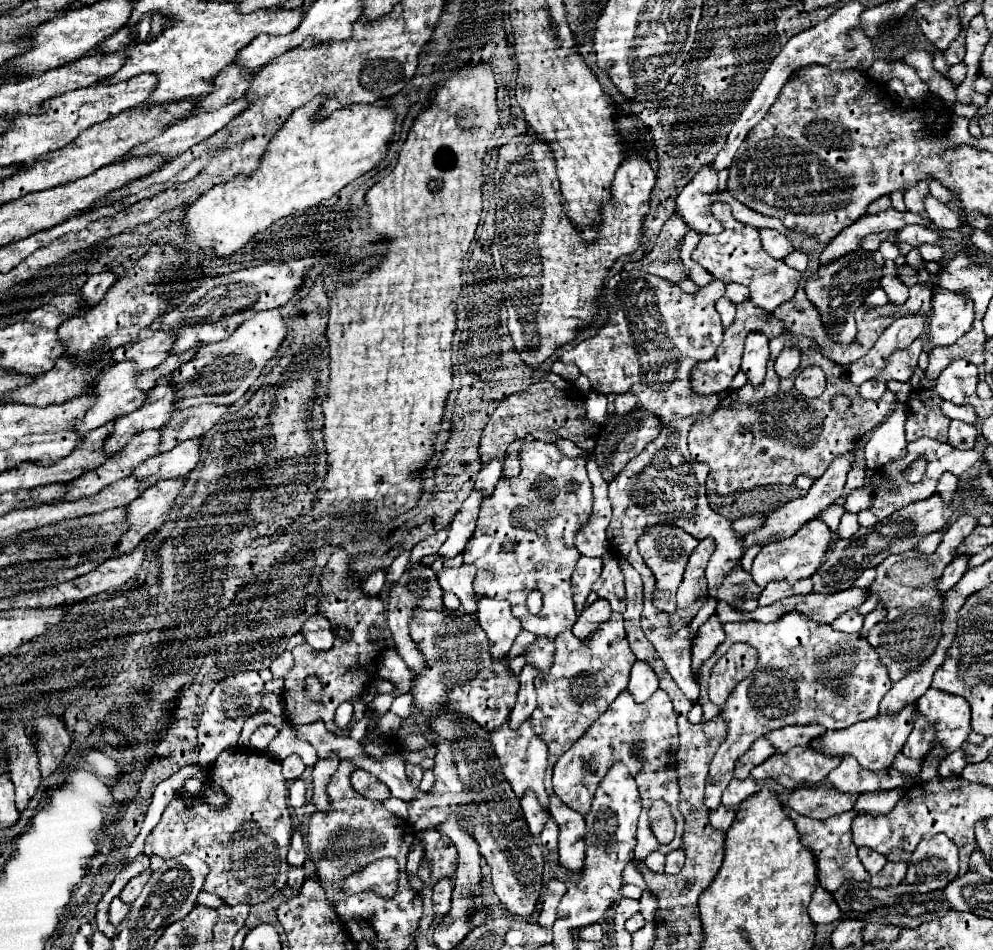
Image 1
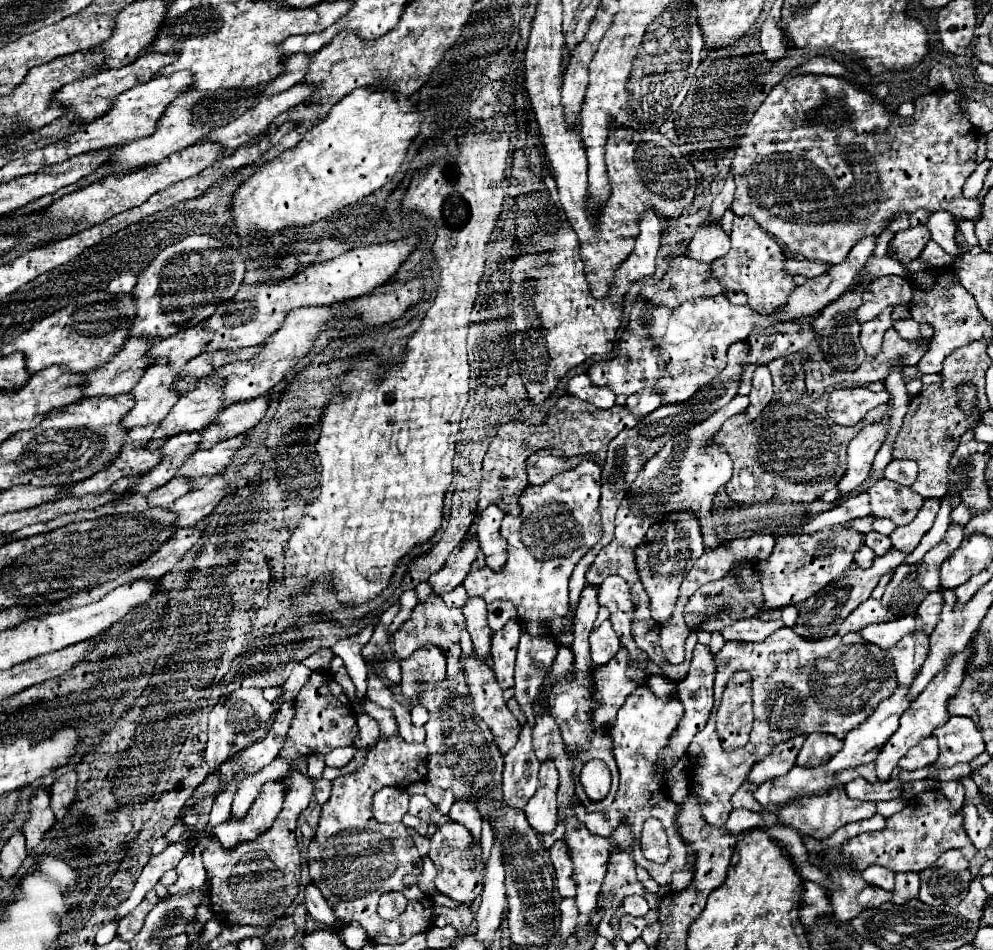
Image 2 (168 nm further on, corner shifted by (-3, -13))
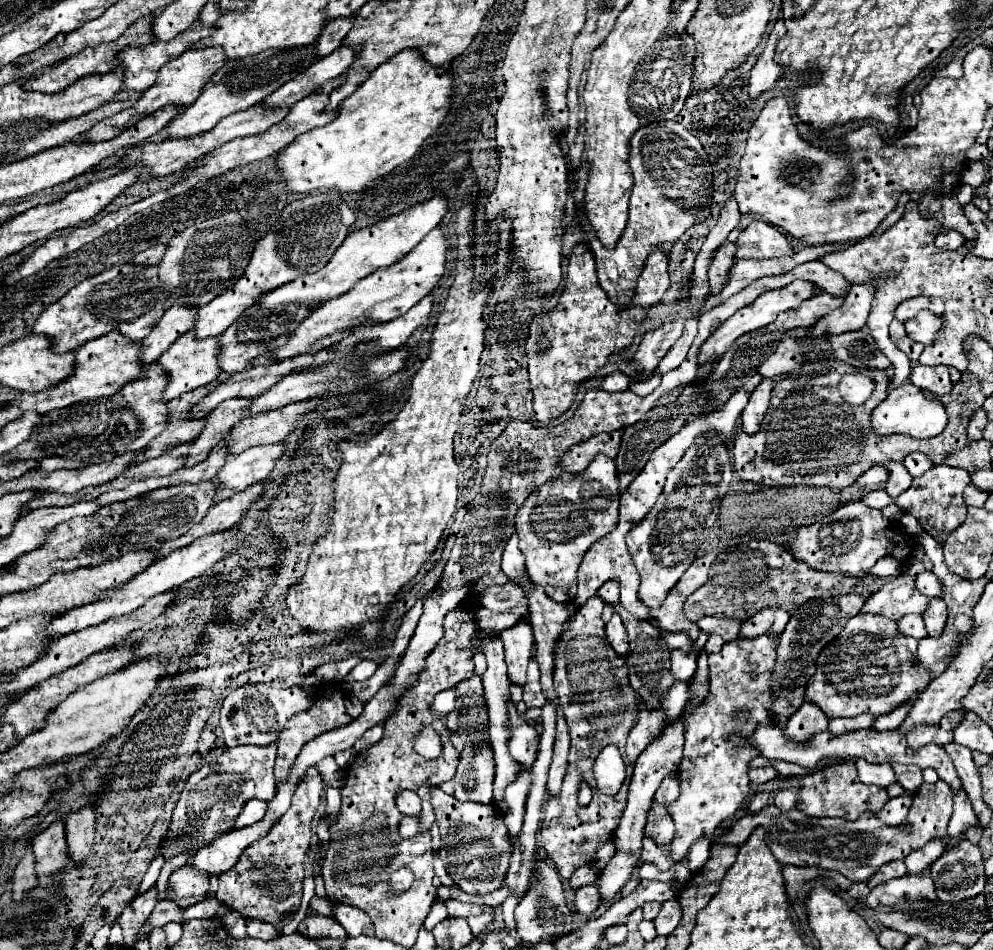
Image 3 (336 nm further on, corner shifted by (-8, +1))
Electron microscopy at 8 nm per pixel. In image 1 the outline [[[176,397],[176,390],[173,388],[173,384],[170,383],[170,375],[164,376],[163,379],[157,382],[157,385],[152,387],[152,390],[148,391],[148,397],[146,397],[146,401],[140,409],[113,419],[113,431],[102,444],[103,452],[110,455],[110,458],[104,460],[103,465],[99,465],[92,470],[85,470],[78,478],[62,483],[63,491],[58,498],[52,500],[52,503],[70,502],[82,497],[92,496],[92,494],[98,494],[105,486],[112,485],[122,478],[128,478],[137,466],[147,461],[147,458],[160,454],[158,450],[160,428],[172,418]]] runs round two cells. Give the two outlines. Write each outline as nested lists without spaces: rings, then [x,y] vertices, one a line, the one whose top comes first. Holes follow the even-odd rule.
[[[170,375],[164,376],[148,391],[148,397],[140,409],[113,419],[113,431],[102,444],[103,452],[115,455],[135,435],[166,425],[174,413],[176,397],[176,390],[170,383]]]
[[[160,429],[146,430],[146,432],[135,435],[118,453],[110,455],[110,458],[104,460],[103,465],[99,465],[92,470],[85,470],[78,478],[74,478],[70,480],[70,482],[62,483],[63,491],[58,498],[52,500],[52,503],[70,502],[82,497],[92,496],[92,494],[98,494],[105,486],[112,485],[122,478],[128,478],[129,475],[132,475],[137,466],[147,461],[147,458],[160,454],[158,450],[159,442]]]

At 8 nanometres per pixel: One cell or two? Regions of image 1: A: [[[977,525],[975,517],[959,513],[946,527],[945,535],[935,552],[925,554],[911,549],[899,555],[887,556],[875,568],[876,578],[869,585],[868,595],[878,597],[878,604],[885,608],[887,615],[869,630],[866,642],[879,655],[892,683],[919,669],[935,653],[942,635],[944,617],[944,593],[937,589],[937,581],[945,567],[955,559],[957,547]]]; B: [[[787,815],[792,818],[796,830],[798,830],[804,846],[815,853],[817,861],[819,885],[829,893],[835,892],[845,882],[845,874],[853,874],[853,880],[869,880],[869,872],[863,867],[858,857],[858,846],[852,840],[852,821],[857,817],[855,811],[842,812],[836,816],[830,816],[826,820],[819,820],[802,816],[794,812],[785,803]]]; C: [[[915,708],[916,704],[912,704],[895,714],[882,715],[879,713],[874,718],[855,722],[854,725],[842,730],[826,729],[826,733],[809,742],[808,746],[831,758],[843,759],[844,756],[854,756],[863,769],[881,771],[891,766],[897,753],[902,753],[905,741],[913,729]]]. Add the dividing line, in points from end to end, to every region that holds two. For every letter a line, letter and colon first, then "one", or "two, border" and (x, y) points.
A: one
B: one
C: one

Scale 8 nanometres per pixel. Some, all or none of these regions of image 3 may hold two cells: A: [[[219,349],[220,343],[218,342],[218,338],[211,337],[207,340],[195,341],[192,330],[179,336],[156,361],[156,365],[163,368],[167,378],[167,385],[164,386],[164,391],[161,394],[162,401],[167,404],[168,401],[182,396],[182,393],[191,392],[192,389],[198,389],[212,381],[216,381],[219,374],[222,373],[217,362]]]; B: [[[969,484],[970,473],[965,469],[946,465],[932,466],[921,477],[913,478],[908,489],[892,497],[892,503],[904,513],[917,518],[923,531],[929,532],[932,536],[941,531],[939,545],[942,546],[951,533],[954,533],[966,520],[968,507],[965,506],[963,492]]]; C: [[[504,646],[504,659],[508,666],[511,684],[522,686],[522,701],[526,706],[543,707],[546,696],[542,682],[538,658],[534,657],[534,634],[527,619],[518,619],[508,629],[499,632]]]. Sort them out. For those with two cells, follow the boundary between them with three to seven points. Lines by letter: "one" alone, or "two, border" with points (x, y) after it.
A: one
B: one
C: two, border (533, 655), (527, 661), (525, 680), (522, 686)

